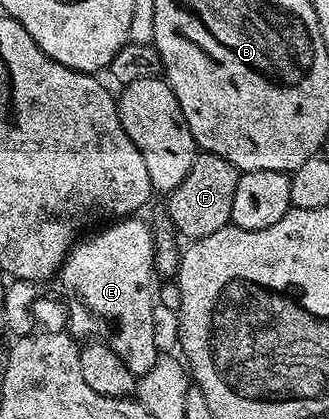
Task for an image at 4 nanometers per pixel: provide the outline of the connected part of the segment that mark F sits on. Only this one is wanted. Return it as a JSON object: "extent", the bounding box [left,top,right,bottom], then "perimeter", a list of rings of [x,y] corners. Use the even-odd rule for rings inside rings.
{"extent":[165,153,240,240],"perimeter":[[[196,153],[189,172],[185,172],[185,180],[166,195],[165,214],[171,219],[176,235],[183,237],[184,234],[187,240],[194,240],[213,236],[213,232],[229,225],[239,176],[240,171],[229,160],[216,154]]]}

